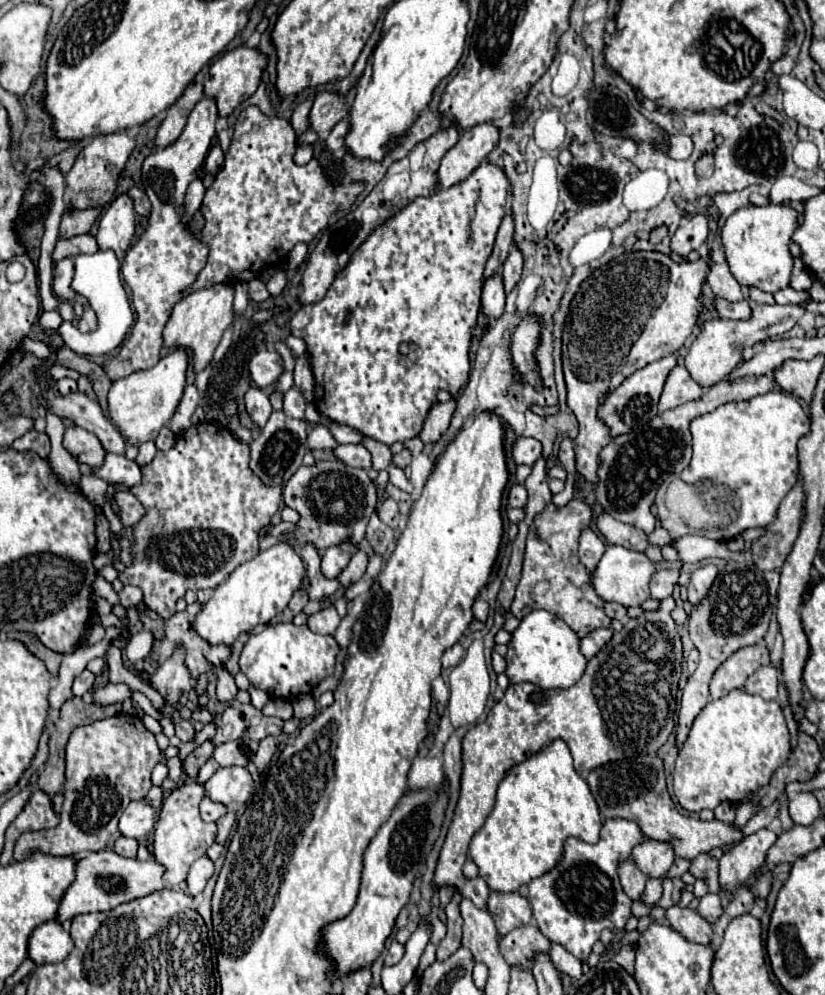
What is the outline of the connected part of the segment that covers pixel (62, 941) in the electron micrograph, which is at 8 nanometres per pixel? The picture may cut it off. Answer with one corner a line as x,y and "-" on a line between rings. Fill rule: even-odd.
46,921
38,929
34,929
28,941
28,957
36,965
58,963
64,961
74,949
74,939
58,921

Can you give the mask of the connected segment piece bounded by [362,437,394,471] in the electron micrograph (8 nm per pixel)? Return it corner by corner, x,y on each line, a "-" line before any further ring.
364,437
364,439
362,439
362,445
372,453
372,467
374,467
376,471
382,471
382,469
390,467
394,455
392,455
392,451
390,451
388,445
384,445
384,443
380,443
380,441
374,441
374,439
370,439
370,437

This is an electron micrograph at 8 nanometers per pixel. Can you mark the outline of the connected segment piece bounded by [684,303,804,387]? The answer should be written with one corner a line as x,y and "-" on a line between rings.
754,303
750,321
728,321
728,319
726,321
724,319
706,321
702,327
702,333
696,337
696,341
690,345
690,349
684,357
690,377
702,387
720,383
722,379
726,379
730,375
730,369
734,369
734,365
738,365
738,361
742,361
744,347
752,347
758,341
768,339
770,335
784,335
798,323
802,313
804,313
804,307
796,307
796,305
758,305
758,303

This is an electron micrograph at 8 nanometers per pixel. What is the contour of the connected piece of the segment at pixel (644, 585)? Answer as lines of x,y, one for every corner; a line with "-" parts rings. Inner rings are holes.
608,545
604,557
600,559
592,575
592,583
596,593
604,601
616,601
624,607
640,607
646,599
650,599
650,577
654,573
656,573
656,565
644,553
630,551
620,545

